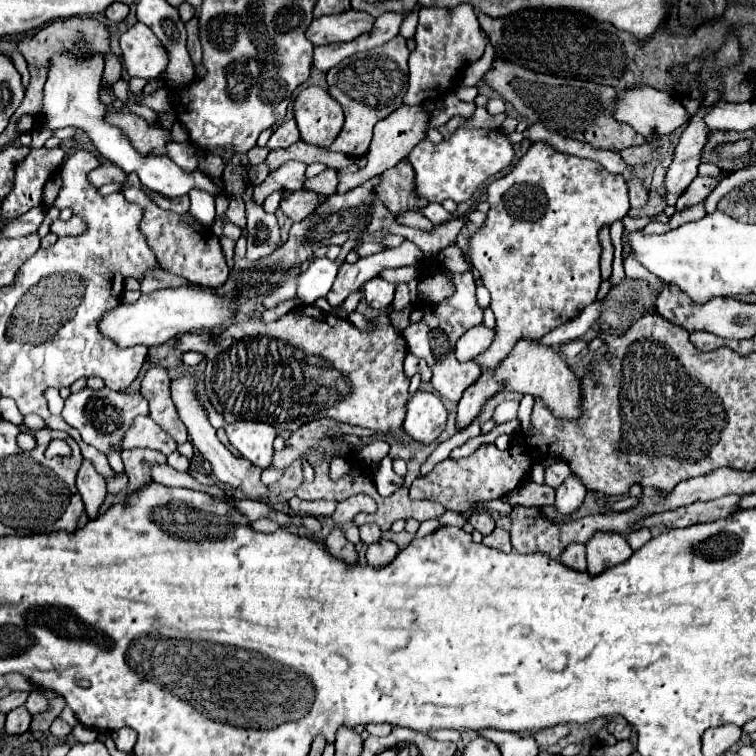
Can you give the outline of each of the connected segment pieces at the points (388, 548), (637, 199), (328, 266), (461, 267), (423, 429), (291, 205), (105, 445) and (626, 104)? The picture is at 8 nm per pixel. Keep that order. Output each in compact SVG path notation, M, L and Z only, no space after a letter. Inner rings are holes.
M379 540L367 546L367 562L373 568L383 568L397 556L397 546L389 540Z
M639 178L627 180L629 186L629 198L631 198L631 208L643 208L647 204L647 188Z
M317 258L297 276L299 306L315 304L317 298L327 296L337 276L337 266L329 258Z
M456 243L438 253L438 261L452 273L464 273L470 270L462 250Z
M417 392L407 402L407 416L403 422L405 434L421 444L431 444L445 428L447 410L431 392Z
M297 190L293 192L287 200L281 200L281 210L293 220L301 220L307 218L315 208L319 208L319 194L315 192L307 192L307 190Z
M85 388L77 394L71 394L65 400L65 408L63 408L65 422L77 428L81 438L103 454L109 454L111 450L123 450L121 440L127 428L131 428L135 416L147 416L147 414L149 414L149 404L139 392L133 392L133 394L131 392L113 392L109 388L101 388L101 390Z
M633 86L629 90L617 92L613 116L615 120L635 128L635 132L641 136L649 136L649 134L665 136L665 134L671 134L675 128L685 126L689 122L689 114L677 98L673 98L669 92L661 92L651 86Z

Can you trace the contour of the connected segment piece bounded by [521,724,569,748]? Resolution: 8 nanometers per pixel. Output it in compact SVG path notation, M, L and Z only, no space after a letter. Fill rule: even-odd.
M561 724L561 726L551 726L551 728L543 728L543 730L539 730L539 732L523 732L521 736L533 736L535 740L537 740L537 746L539 748L547 748L549 744L555 744L555 742L559 742L563 736L567 736L569 734L569 728L565 726L565 724Z

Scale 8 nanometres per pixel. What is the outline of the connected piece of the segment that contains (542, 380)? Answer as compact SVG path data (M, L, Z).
M519 340L511 354L501 362L501 366L495 368L495 372L485 372L481 374L479 382L467 388L463 398L459 400L457 406L457 430L465 430L475 416L479 414L479 406L495 396L495 392L501 390L515 390L521 394L531 394L533 398L543 400L543 404L557 416L557 418L567 418L573 420L581 414L581 380L569 370L565 364L563 356L555 352L549 346L539 346L535 340Z

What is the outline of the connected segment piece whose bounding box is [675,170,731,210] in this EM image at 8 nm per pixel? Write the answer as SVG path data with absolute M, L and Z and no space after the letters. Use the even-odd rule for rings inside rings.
M731 170L729 172L721 172L717 178L713 178L713 176L697 176L689 186L687 186L687 190L679 196L679 200L677 200L677 210L683 210L685 206L691 206L691 204L699 204L699 202L703 202L711 192L713 192L713 188L723 180L723 178L727 178L731 174Z

